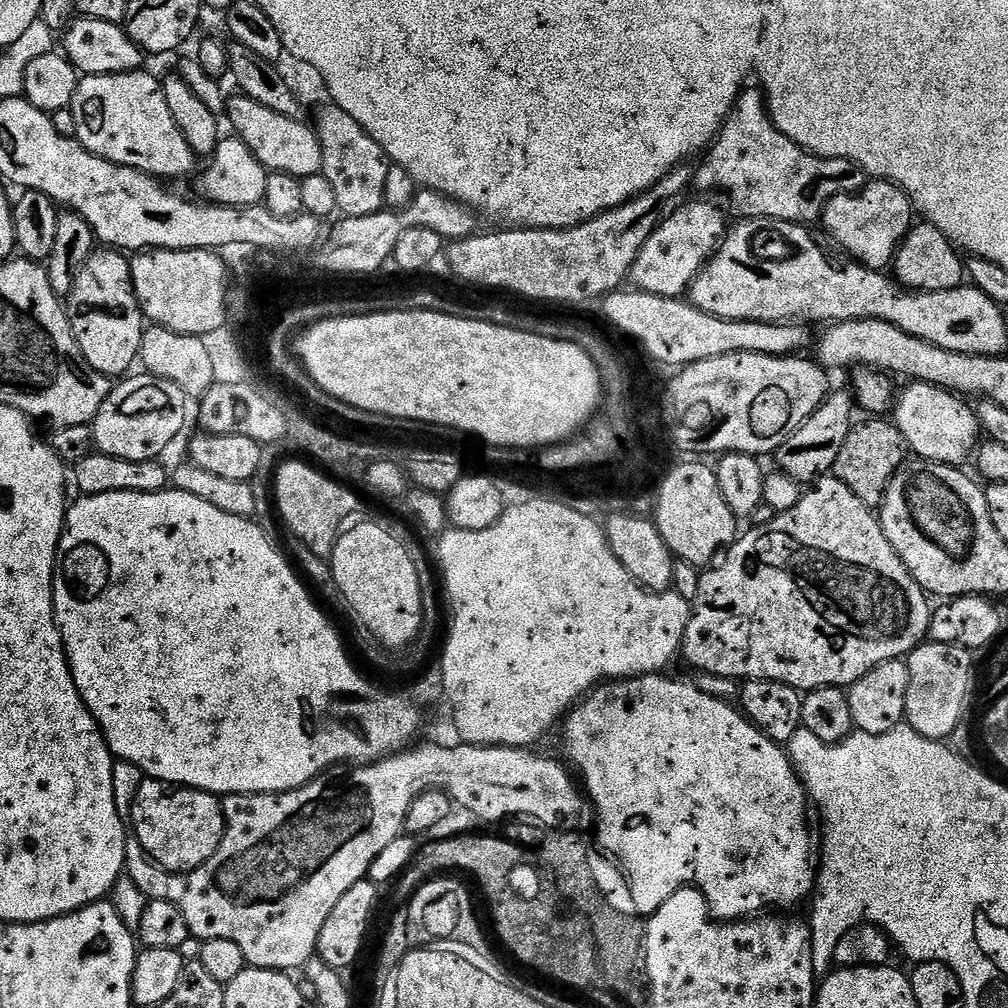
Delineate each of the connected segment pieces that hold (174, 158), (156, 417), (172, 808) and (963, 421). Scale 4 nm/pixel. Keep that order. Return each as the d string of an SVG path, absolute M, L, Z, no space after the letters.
M148 70L105 76L84 76L72 99L71 110L74 114L74 123L78 125L75 139L98 158L119 164L121 168L133 168L145 172L153 178L188 176L192 171L193 173L197 171L197 154L194 150L190 150L190 142L186 142L182 130L178 130L178 122L174 122L174 114L170 114L170 106L166 106L161 81L155 80Z
M147 374L136 375L121 379L113 387L91 425L92 439L99 451L130 462L163 457L163 452L175 442L176 435L184 428L186 403L184 391L174 386L174 382Z
M152 777L141 781L128 820L144 852L160 868L176 875L187 875L208 861L217 852L225 830L219 797L195 788L162 783Z
M915 382L907 385L904 393L899 393L894 404L894 423L896 429L904 435L904 443L910 449L913 457L930 464L950 464L964 466L964 463L973 459L974 453L982 440L980 419L976 416L976 409L967 399L961 398L955 392L947 392L933 384L918 384Z

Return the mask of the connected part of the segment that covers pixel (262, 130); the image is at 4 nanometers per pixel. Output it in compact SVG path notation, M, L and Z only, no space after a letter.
M243 94L229 95L226 100L226 120L232 123L231 131L239 136L246 146L250 146L250 154L262 162L269 173L281 172L297 178L318 176L322 172L322 146L315 127L304 120L286 118L286 114L278 114L274 110L266 110L262 102L254 102Z

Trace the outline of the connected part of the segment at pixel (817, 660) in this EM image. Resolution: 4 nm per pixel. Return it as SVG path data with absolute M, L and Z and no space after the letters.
M828 474L821 479L818 479L805 491L804 497L798 502L798 506L794 506L794 510L786 510L785 512L779 513L774 517L768 524L758 524L749 527L749 532L739 537L719 557L718 563L715 566L709 567L707 570L701 571L700 581L698 582L698 594L696 599L691 601L690 607L692 609L692 617L688 620L686 626L686 634L684 635L684 642L682 645L682 660L689 664L692 668L697 668L697 673L705 676L725 676L728 680L734 680L737 682L743 682L745 680L773 680L774 682L782 682L783 684L789 684L791 688L798 688L801 690L811 690L814 688L843 688L847 689L854 682L858 682L858 678L862 678L870 671L874 666L878 666L882 662L887 660L898 660L907 657L908 653L914 651L914 649L920 644L925 643L928 627L932 621L932 613L934 611L933 605L928 605L930 601L929 593L925 592L920 587L919 582L910 575L906 570L906 566L902 562L902 558L898 558L898 554L894 550L894 546L890 546L890 542L886 538L886 534L882 530L877 513L873 509L865 506L861 500L850 490L850 486L846 486L841 480L837 480L835 475Z

